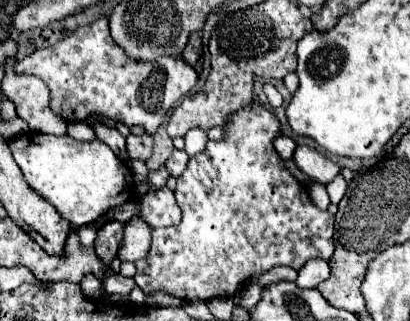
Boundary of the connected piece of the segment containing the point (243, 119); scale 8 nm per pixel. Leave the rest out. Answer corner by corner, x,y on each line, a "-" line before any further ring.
252,101
230,115
220,141
208,141
202,153
190,157
174,191
182,209
180,225
154,229
148,257
136,263
138,271
134,281
146,295
154,291
168,291
184,301
234,297
246,279
266,273
276,265
288,265
298,271
310,259
320,257
328,261
332,257
334,215
318,209
310,201
308,189
284,167
284,161
272,147
272,141
280,135
280,121
274,111
260,101

